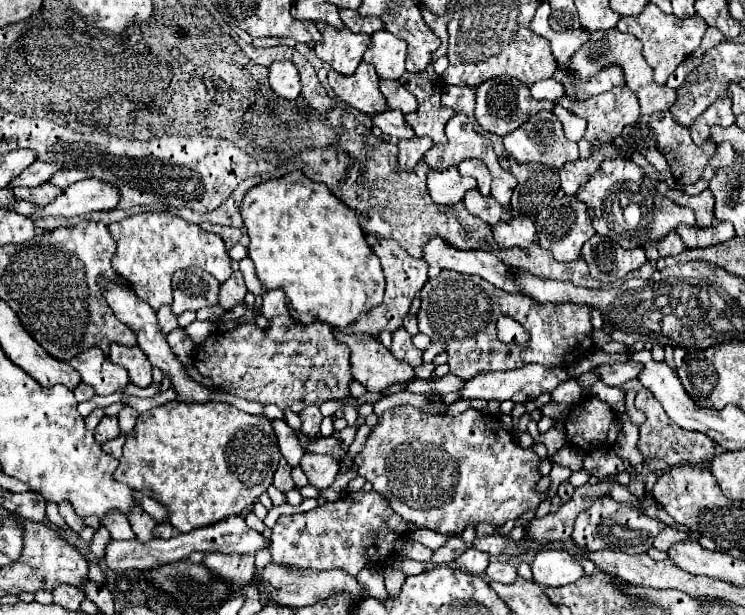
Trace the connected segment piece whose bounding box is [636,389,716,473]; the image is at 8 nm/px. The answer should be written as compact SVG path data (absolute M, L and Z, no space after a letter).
M648 389L638 391L636 409L646 415L646 421L640 425L638 449L644 455L644 463L654 473L662 473L664 469L676 467L676 465L702 465L702 463L712 461L712 457L716 453L716 443L710 437L706 437L704 433L680 429L674 421L668 419L668 415L664 413L662 405L656 401L656 397L652 397L652 393L648 393Z

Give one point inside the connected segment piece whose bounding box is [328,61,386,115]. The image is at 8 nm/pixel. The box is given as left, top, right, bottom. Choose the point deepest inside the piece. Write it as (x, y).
(360, 90)

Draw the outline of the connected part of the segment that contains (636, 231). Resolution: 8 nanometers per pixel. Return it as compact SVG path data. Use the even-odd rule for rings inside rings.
M618 157L602 161L600 169L590 177L590 181L580 187L576 199L584 201L596 233L612 237L622 245L622 249L644 247L644 243L660 241L678 225L696 225L692 209L680 207L668 197L660 195L650 177L630 159Z

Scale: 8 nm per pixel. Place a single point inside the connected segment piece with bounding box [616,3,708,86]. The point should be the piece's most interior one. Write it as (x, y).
(667, 41)

